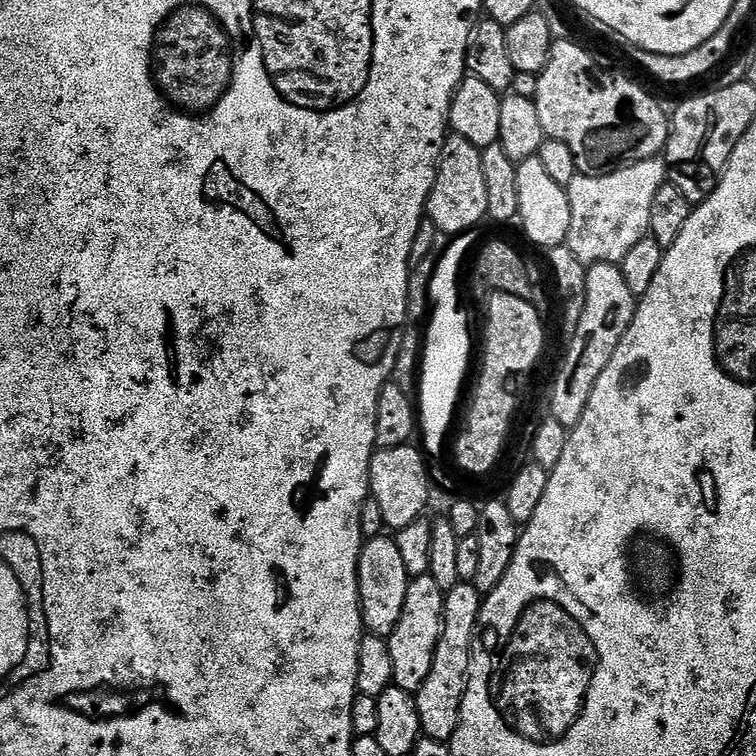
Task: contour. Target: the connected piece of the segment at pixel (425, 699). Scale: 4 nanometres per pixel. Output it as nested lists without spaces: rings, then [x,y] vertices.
[[[462,582],[445,595],[444,625],[440,631],[438,646],[434,650],[434,662],[430,666],[430,674],[426,674],[426,682],[422,682],[422,686],[414,694],[420,731],[429,740],[451,741],[458,730],[462,698],[468,689],[472,644],[478,635],[481,603],[482,594],[472,582]]]

